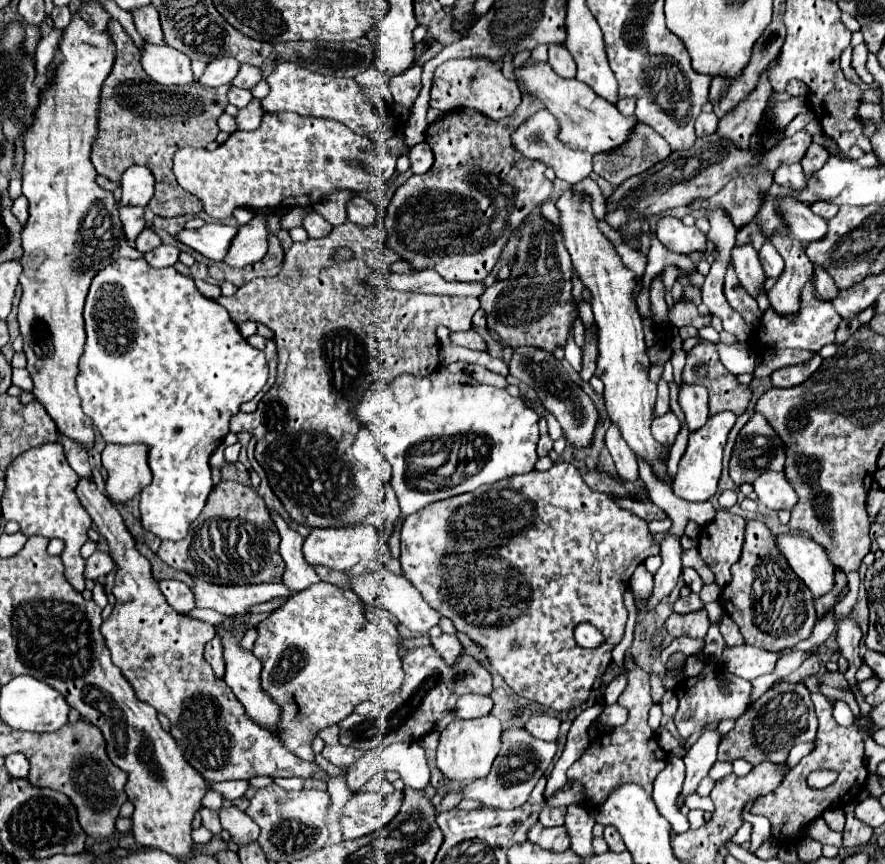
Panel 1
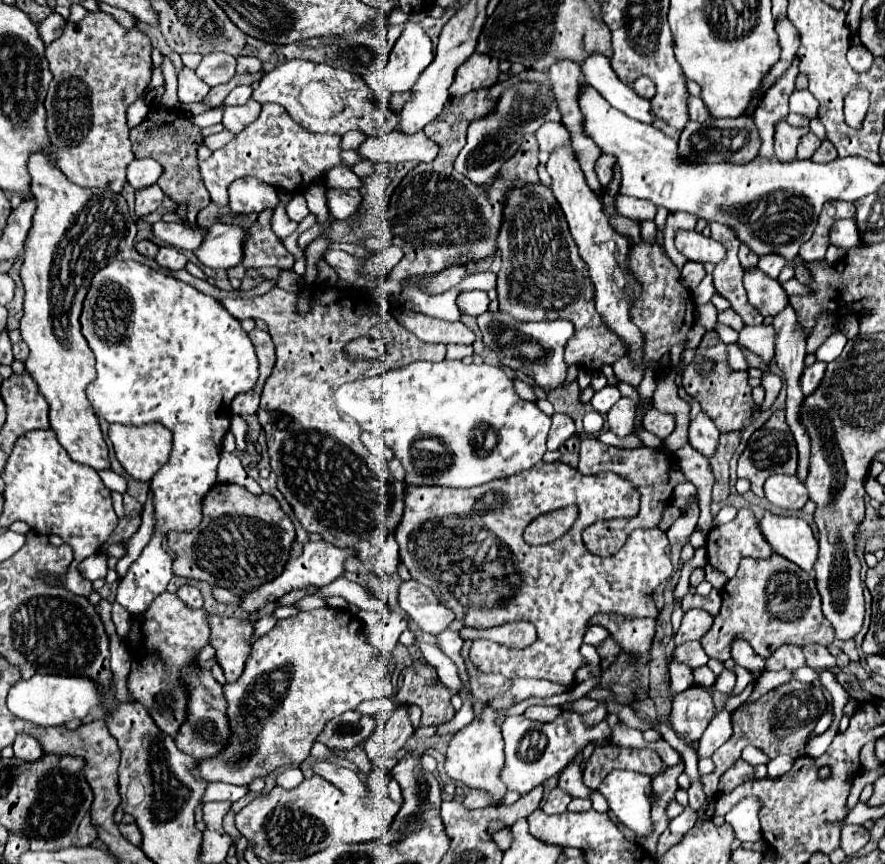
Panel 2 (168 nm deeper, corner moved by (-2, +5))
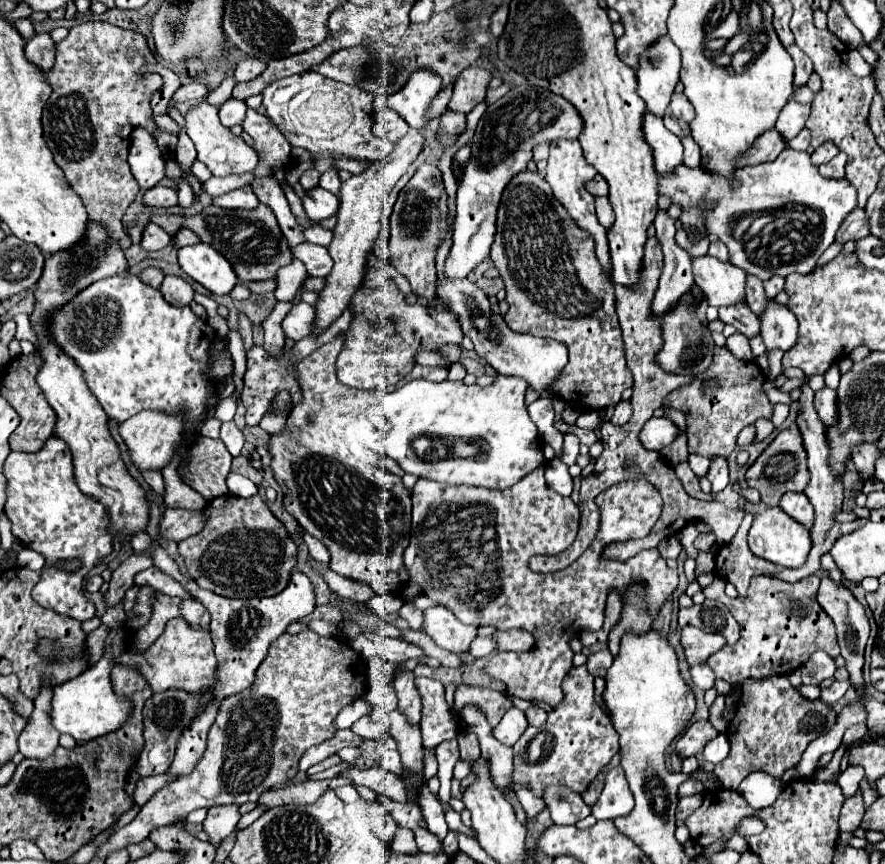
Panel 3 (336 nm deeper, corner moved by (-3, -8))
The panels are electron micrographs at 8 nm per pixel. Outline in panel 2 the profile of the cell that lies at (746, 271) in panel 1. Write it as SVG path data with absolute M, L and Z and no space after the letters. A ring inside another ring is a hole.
M758 268L746 272L744 276L744 288L748 292L748 302L766 318L766 316L776 316L780 314L786 304L788 296L782 290L778 280L766 278Z

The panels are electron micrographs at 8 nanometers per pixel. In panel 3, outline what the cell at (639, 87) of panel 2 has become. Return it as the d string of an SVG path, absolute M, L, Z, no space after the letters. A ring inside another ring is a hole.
M667 35L641 55L637 69L637 93L645 101L649 113L659 117L665 115L673 89L679 81L679 69L679 49L669 41Z

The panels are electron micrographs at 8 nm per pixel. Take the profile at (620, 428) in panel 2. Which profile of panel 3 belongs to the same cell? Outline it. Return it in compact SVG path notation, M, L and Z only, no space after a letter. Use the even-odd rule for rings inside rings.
M621 401L615 405L615 413L611 417L613 425L625 425L631 419L631 405L629 401Z

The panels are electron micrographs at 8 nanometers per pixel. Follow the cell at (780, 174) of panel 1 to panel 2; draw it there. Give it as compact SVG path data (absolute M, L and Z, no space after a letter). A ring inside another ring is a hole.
M782 118L776 124L776 134L774 134L774 152L780 160L790 162L796 158L796 146L802 138L802 134L806 134L808 128L798 128L788 124L786 118Z

